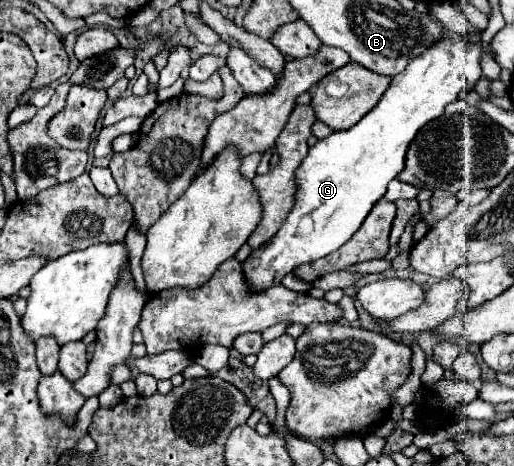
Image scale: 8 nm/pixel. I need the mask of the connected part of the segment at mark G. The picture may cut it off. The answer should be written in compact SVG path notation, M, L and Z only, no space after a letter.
M445 32L445 38L427 48L421 56L411 60L407 68L391 78L391 84L379 104L359 120L349 130L339 130L333 132L331 136L319 140L313 148L309 148L309 154L301 162L301 166L295 172L295 204L289 210L285 224L279 228L279 232L263 246L253 250L249 258L243 262L243 276L247 280L247 288L253 292L263 292L271 286L281 284L283 276L293 272L297 266L315 262L319 258L325 258L327 254L339 250L363 224L371 208L375 206L377 200L383 198L387 192L387 184L397 178L397 174L403 170L405 162L405 152L409 148L409 142L415 138L415 134L431 120L439 118L445 110L447 104L459 98L461 90L465 86L475 86L477 80L481 78L481 46L479 44L469 44L463 36L455 32Z

